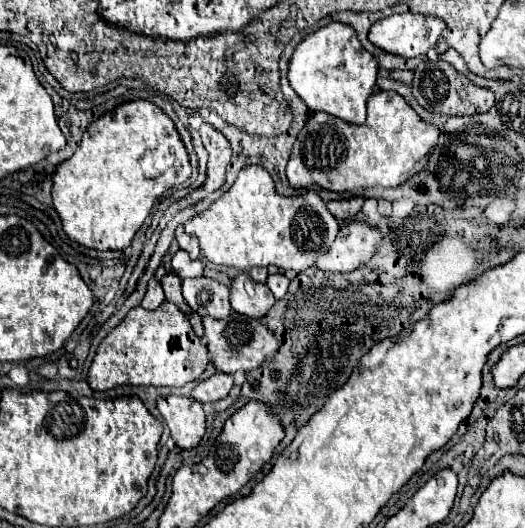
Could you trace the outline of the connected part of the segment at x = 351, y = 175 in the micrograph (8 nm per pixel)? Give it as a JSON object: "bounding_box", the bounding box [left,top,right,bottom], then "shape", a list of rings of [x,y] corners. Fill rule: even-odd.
{"bounding_box":[286,91,440,192],"shape":[[[394,91],[374,92],[368,100],[364,124],[348,124],[326,112],[310,114],[294,142],[286,176],[294,188],[318,184],[326,190],[344,192],[356,188],[394,188],[426,168],[440,128],[424,122],[416,110]]]}

